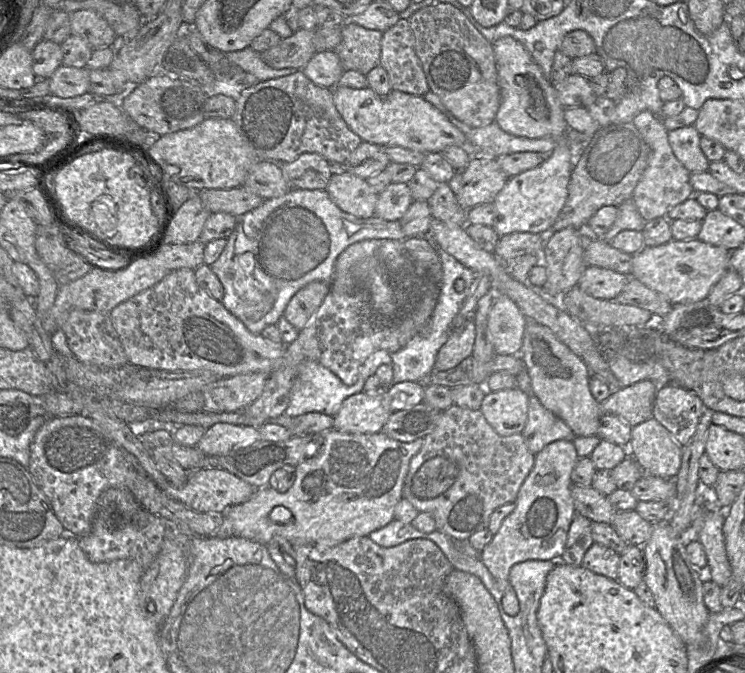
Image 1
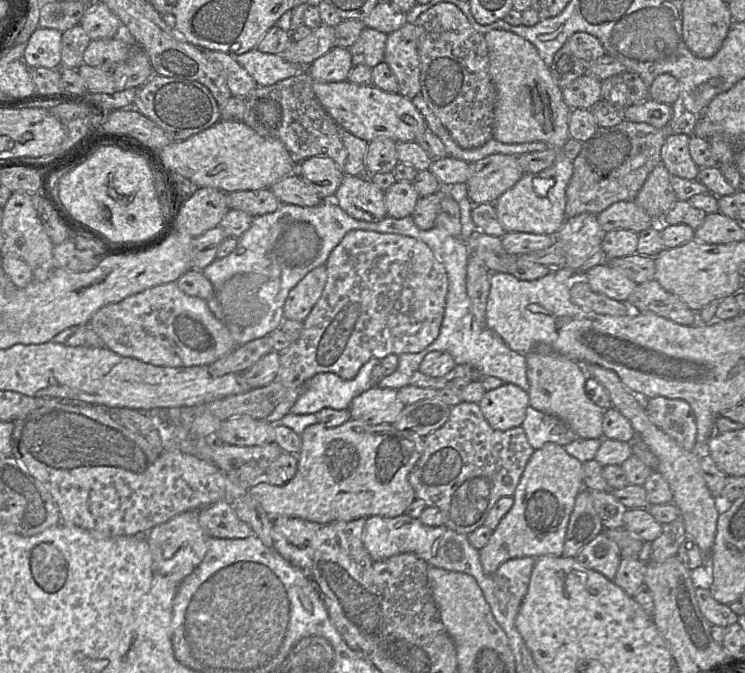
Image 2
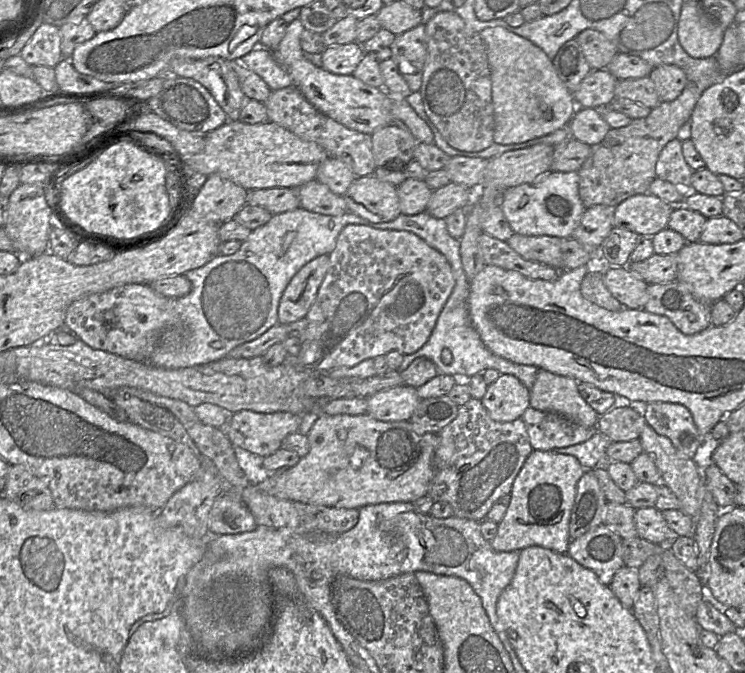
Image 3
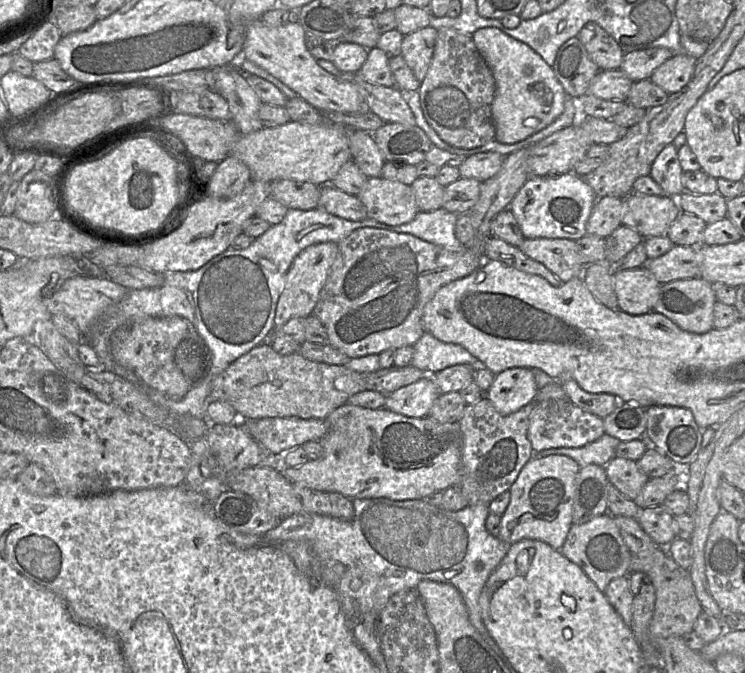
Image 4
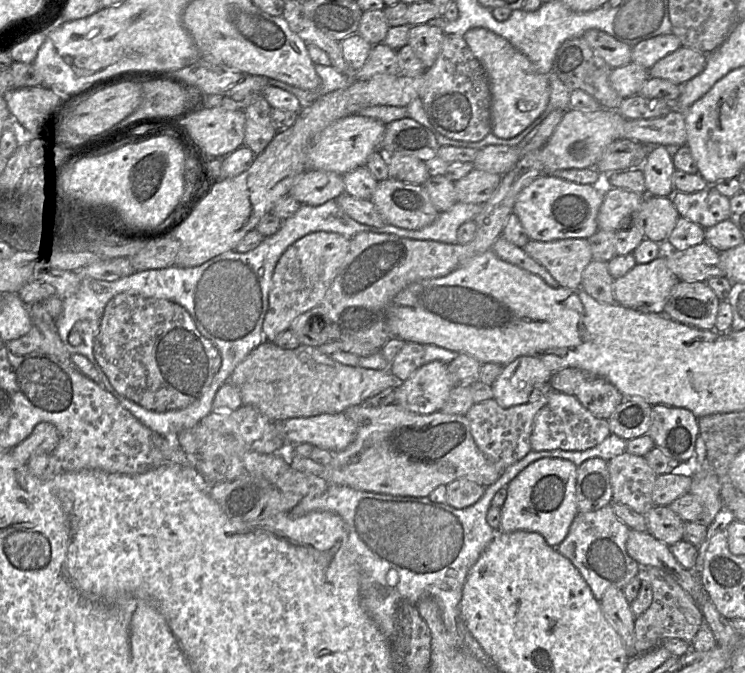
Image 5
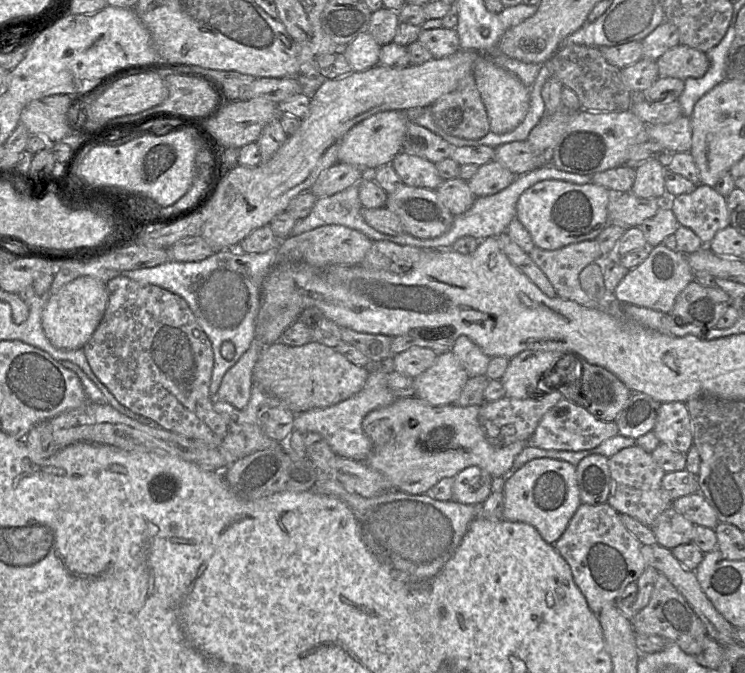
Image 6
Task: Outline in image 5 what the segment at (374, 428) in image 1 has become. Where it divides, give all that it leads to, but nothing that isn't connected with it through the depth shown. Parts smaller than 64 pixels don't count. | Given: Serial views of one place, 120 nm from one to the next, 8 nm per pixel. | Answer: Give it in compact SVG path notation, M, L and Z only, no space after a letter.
M431 361L396 387L395 403L416 414L430 414L440 411L453 388L447 364Z

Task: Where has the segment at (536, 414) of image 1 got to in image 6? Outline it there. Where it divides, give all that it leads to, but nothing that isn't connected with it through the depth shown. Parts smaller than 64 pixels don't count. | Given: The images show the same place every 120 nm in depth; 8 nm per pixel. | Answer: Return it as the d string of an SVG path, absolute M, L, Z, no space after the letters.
M562 398L542 417L528 445L544 450L578 452L591 450L617 434L615 421L600 421L584 408Z

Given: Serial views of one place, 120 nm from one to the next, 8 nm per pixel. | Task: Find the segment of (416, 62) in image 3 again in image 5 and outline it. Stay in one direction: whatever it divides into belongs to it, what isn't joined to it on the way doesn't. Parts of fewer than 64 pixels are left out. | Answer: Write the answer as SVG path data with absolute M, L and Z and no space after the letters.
M419 24L410 26L408 45L422 61L426 70L436 61L445 33L438 25Z

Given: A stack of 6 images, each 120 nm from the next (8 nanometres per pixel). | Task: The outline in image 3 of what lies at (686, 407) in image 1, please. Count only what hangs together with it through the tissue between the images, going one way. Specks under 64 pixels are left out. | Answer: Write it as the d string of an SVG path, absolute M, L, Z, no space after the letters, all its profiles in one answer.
M653 402L641 406L646 423L668 438L676 450L688 459L703 453L704 440L698 433L692 414L685 406L670 402Z

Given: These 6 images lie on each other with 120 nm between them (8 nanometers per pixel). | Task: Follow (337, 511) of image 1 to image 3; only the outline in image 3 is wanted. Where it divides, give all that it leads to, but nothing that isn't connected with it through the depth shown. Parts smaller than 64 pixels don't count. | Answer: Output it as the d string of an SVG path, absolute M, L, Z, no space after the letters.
M368 413L361 415L320 414L307 434L309 452L292 468L276 472L257 484L265 494L280 499L335 508L360 509L381 503L414 503L427 495L433 477L433 459L438 445L437 433L416 433L409 421L384 422Z

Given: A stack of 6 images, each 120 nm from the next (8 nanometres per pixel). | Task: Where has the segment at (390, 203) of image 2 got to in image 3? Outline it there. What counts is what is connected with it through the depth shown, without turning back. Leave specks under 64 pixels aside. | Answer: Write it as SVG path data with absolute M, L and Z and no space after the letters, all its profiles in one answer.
M407 178L397 186L401 214L414 215L426 211L432 192L424 180Z

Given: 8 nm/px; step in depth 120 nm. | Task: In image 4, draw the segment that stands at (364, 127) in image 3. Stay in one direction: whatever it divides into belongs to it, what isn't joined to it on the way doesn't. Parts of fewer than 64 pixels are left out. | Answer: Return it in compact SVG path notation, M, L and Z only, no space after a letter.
M257 19L247 27L241 57L269 72L320 112L363 114L370 111L365 97L351 77L336 77L319 66L306 47L305 37L306 32L299 22L274 27Z

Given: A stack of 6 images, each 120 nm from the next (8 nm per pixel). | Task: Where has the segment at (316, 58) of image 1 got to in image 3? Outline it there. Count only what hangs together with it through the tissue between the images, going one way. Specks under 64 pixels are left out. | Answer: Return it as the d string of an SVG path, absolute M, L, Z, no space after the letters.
M351 42L326 47L322 52L322 68L339 75L351 75L364 56L362 45Z

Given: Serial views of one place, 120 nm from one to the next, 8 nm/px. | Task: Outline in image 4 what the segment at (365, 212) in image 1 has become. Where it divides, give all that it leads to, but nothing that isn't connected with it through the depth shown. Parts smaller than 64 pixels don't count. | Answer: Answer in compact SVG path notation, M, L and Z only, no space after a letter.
M381 176L367 178L357 197L366 209L367 218L391 226L408 223L420 212L410 185L388 180Z

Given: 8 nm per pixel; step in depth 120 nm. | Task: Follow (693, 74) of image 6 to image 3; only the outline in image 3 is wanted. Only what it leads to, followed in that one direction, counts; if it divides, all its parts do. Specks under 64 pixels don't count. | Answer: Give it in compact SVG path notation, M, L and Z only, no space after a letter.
M672 64L653 68L649 77L654 82L660 100L664 102L675 100L688 84L685 72Z

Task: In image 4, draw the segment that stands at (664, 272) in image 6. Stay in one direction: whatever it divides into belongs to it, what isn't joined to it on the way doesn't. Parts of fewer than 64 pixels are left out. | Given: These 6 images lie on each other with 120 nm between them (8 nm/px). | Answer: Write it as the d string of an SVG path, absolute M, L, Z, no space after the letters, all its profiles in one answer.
M613 268L613 281L618 309L630 315L643 315L653 311L661 284L648 268Z

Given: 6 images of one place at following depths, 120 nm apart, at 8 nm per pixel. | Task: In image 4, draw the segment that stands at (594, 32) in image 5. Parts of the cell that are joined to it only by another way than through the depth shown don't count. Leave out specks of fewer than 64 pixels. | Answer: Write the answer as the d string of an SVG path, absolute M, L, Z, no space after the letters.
M587 22L577 37L600 71L620 68L625 53L616 40L598 24Z

